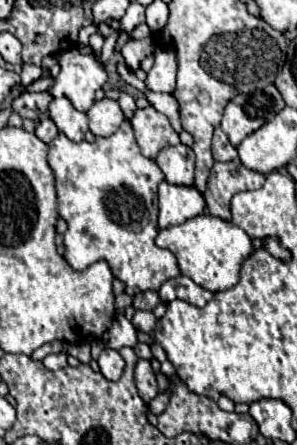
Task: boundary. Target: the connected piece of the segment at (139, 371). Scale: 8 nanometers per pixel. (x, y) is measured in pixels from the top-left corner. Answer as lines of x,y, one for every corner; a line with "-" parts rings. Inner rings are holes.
138,360
136,368
134,368
134,380
136,380
136,388
138,394
144,402
150,402
152,398
158,396
158,384
156,384
156,374
150,366
150,360

